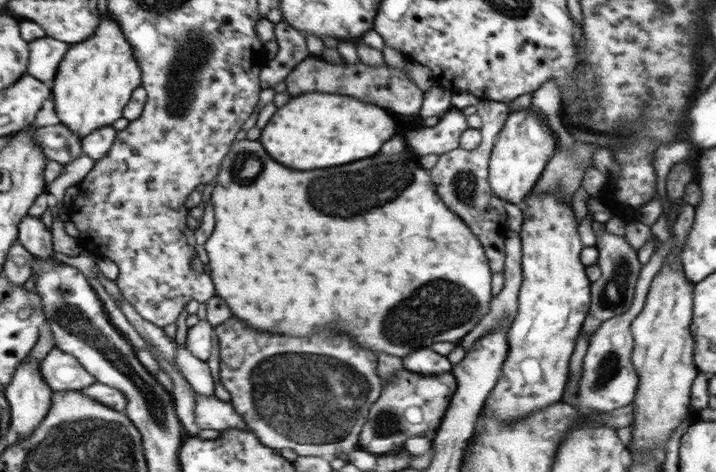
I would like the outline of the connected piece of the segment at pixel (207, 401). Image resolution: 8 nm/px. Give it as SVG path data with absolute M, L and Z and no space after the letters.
M197 396L193 414L195 426L198 426L200 431L217 430L222 432L234 428L250 432L231 402L223 402L215 396Z

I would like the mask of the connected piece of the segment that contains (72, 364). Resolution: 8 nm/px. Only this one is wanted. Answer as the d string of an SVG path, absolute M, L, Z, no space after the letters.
M58 348L52 349L42 360L42 374L55 393L82 391L98 382L98 378L82 364L78 356Z

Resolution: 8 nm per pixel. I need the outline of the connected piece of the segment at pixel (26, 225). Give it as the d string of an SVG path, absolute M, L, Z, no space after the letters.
M28 215L21 224L21 238L18 240L34 254L42 259L54 259L53 230L48 228L43 217Z

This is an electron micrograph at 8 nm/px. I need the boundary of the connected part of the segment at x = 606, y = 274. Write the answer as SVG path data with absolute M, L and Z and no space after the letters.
M605 227L602 228L600 236L597 237L595 246L599 250L597 265L600 267L602 276L596 282L592 282L592 303L582 330L582 334L586 334L588 341L596 332L596 328L600 328L602 322L610 321L610 318L628 312L628 308L632 306L634 290L642 266L638 261L638 251L630 246L630 242L625 236L612 234Z

